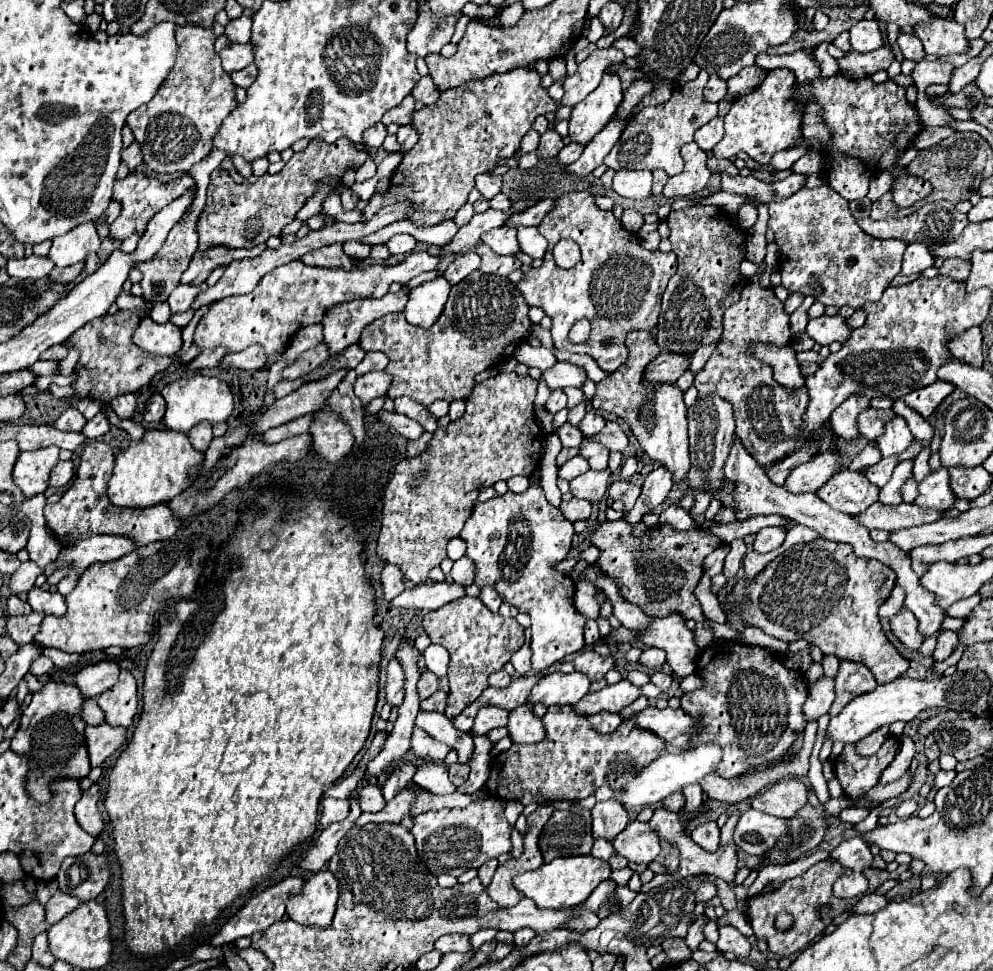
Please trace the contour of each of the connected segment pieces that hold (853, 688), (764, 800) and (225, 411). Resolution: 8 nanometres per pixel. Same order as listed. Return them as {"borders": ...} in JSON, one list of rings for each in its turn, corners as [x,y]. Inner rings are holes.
{"borders":[[[[846,659],[840,661],[834,681],[836,681],[836,699],[830,707],[832,717],[838,715],[850,699],[854,699],[866,691],[872,691],[878,685],[874,675],[870,675],[868,667],[862,667],[862,663],[850,663]]],[[[782,779],[752,799],[752,807],[768,815],[794,817],[808,803],[808,787],[800,779]]],[[[192,375],[192,377],[182,377],[170,385],[166,385],[162,389],[162,397],[166,399],[166,415],[164,415],[164,423],[168,429],[172,431],[190,431],[190,427],[194,427],[200,421],[210,421],[214,423],[222,423],[228,421],[228,417],[234,411],[234,395],[228,387],[226,381],[218,379],[218,377],[206,377],[206,375]]]]}

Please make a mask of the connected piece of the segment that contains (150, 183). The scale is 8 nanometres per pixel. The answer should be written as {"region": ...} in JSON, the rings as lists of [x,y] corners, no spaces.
{"region":[[[130,173],[124,181],[116,181],[114,199],[122,203],[122,213],[110,225],[110,237],[116,237],[122,241],[122,247],[120,247],[122,251],[126,251],[126,253],[134,251],[138,239],[142,237],[142,233],[146,229],[146,223],[150,221],[150,217],[154,213],[158,213],[162,207],[166,207],[166,203],[180,197],[190,187],[190,183],[194,183],[194,179],[190,175],[182,175],[182,177],[170,179],[170,181],[158,181],[158,179],[142,175],[142,173]]]}

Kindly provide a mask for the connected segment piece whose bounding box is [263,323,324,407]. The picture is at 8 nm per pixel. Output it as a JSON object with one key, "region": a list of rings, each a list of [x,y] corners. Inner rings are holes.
{"region":[[[316,323],[316,325],[310,325],[310,327],[304,327],[302,331],[298,331],[298,335],[294,335],[294,339],[290,341],[288,349],[286,349],[286,355],[278,359],[278,363],[274,363],[270,367],[270,377],[268,377],[268,389],[266,389],[266,395],[264,395],[263,404],[264,407],[268,407],[274,403],[274,387],[282,381],[282,373],[286,369],[286,365],[294,363],[294,359],[298,359],[298,355],[302,355],[304,351],[308,349],[314,349],[316,345],[322,343],[322,325]]]}

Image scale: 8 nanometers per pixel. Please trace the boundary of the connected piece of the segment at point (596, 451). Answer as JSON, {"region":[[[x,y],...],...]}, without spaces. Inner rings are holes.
{"region":[[[584,441],[580,445],[580,455],[588,461],[590,469],[606,469],[608,467],[608,449],[600,441]]]}

